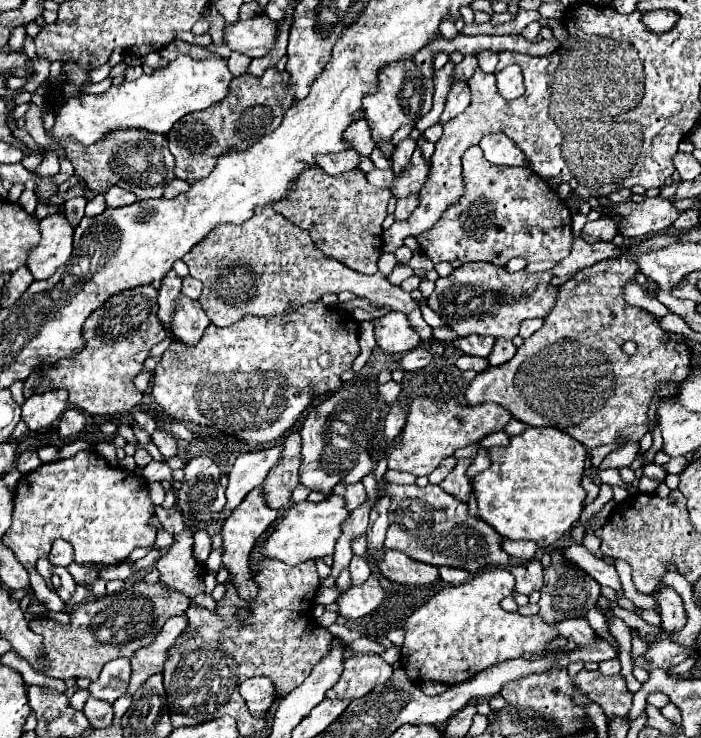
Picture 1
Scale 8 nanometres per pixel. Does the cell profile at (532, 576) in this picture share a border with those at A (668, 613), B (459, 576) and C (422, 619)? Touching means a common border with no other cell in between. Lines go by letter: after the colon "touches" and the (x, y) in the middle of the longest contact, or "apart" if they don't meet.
A: apart
B: apart
C: touches (513, 577)

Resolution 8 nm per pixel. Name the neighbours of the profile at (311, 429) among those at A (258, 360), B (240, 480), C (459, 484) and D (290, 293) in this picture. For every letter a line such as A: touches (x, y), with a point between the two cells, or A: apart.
A: touches (335, 390)
B: apart
C: apart
D: apart

